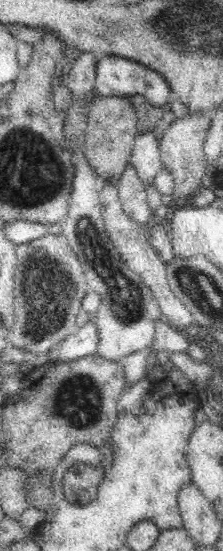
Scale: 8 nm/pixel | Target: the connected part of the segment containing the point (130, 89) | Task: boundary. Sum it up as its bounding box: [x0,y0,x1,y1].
[94,54,171,107]

